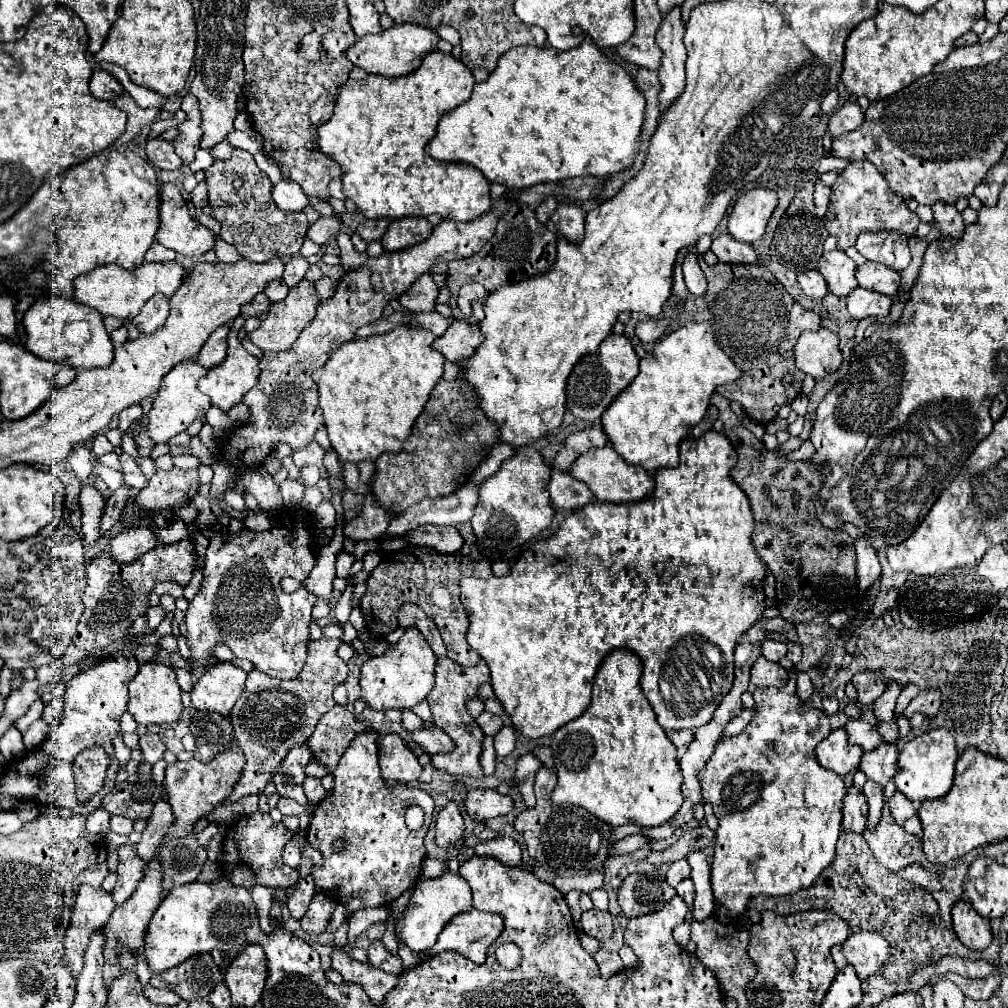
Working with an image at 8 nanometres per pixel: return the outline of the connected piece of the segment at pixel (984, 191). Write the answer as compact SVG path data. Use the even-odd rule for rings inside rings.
M988 178L988 180L984 180L982 184L978 184L978 188L974 190L974 196L976 196L976 198L980 198L984 206L994 206L994 204L998 202L996 186L1000 186L1000 184L996 184L994 180L990 180L990 178Z

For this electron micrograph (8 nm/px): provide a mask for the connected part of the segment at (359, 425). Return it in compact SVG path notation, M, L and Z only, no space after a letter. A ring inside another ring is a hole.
M398 326L382 336L368 336L362 340L350 340L332 352L332 358L324 368L314 372L314 382L318 384L320 402L324 412L324 422L332 448L338 452L342 462L358 464L362 460L374 462L384 452L400 452L406 438L410 436L416 416L424 410L428 396L442 376L444 356L432 350L432 340L436 336L426 330L416 330L408 326Z

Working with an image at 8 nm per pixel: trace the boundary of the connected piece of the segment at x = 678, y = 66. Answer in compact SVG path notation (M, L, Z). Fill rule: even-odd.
M672 8L670 16L662 20L658 30L658 46L662 48L662 68L658 70L658 80L662 90L658 94L660 112L666 112L668 106L682 94L686 86L684 76L684 62L686 62L686 48L682 44L684 24L680 20L680 8Z

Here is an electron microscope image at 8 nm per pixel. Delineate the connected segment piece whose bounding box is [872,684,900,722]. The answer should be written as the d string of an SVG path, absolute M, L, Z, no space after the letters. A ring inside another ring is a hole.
M892 684L892 690L886 690L874 704L872 704L872 710L874 710L874 716L878 722L882 720L894 720L894 708L896 708L896 698L900 694L900 688L898 684Z

